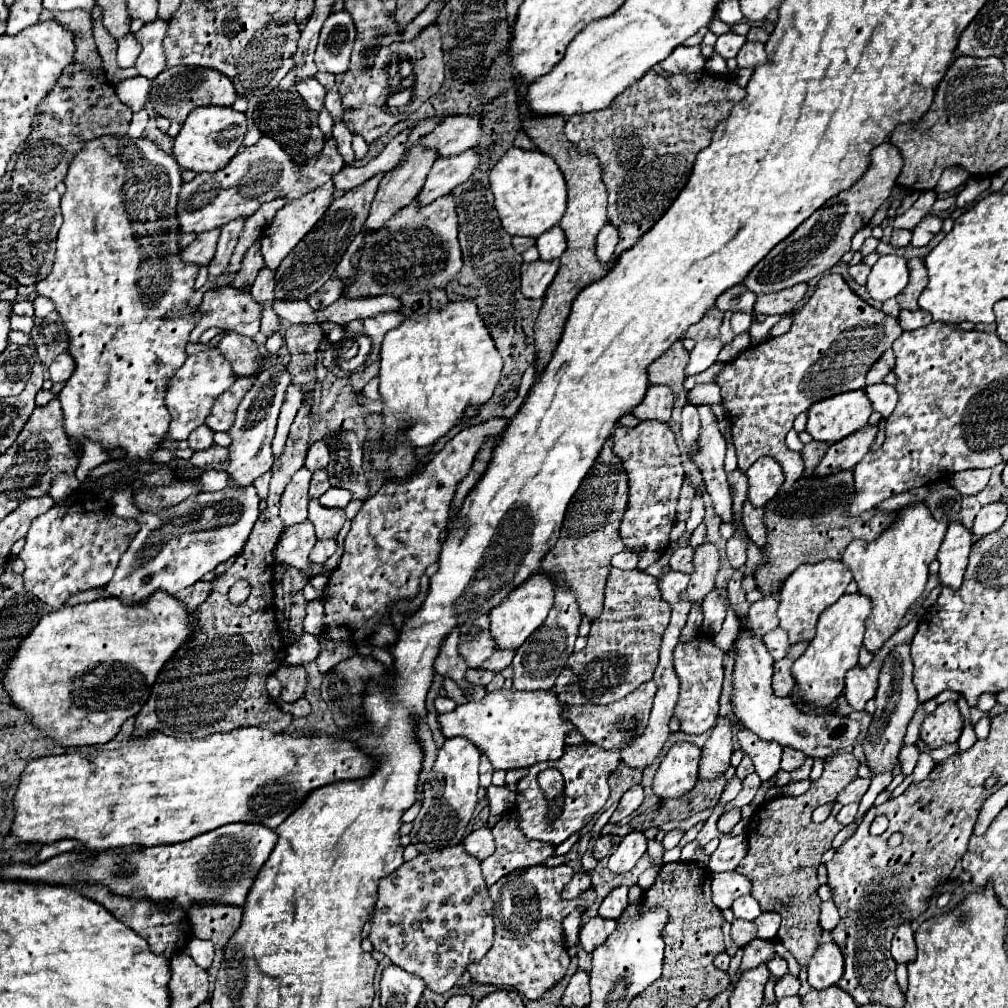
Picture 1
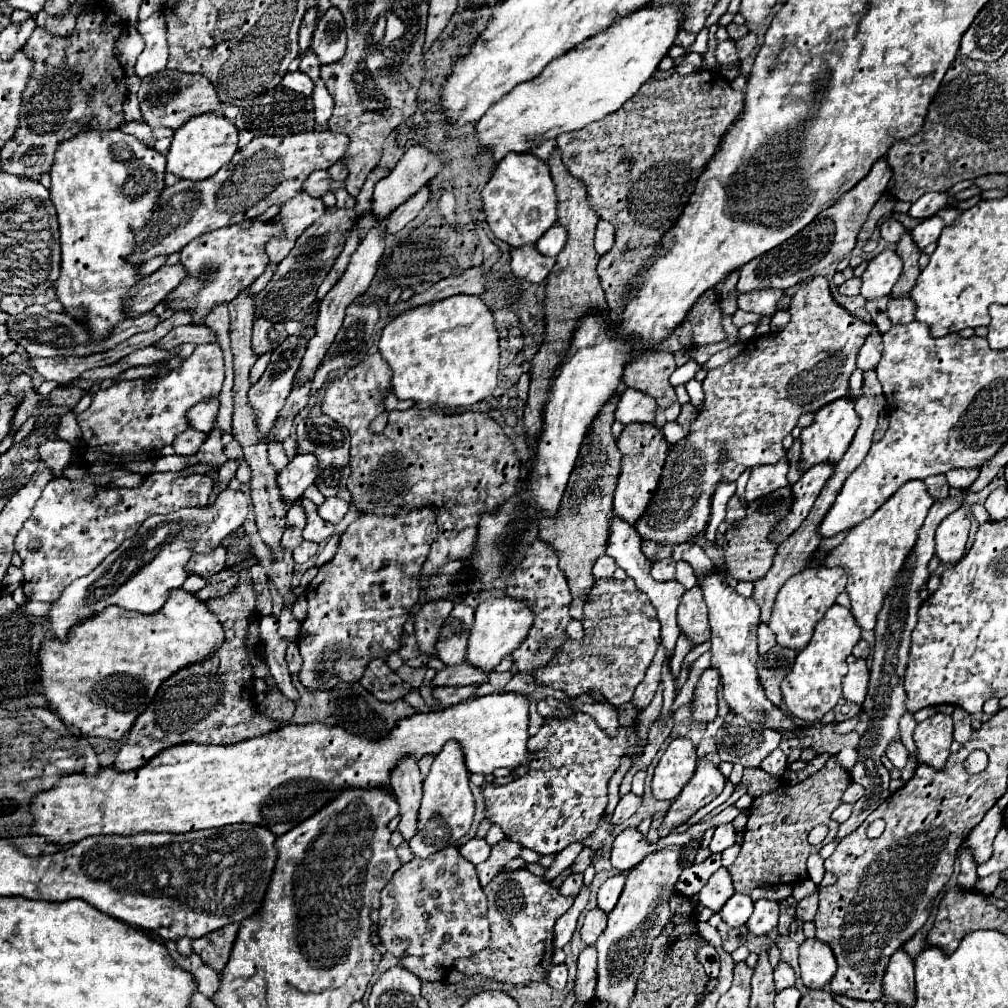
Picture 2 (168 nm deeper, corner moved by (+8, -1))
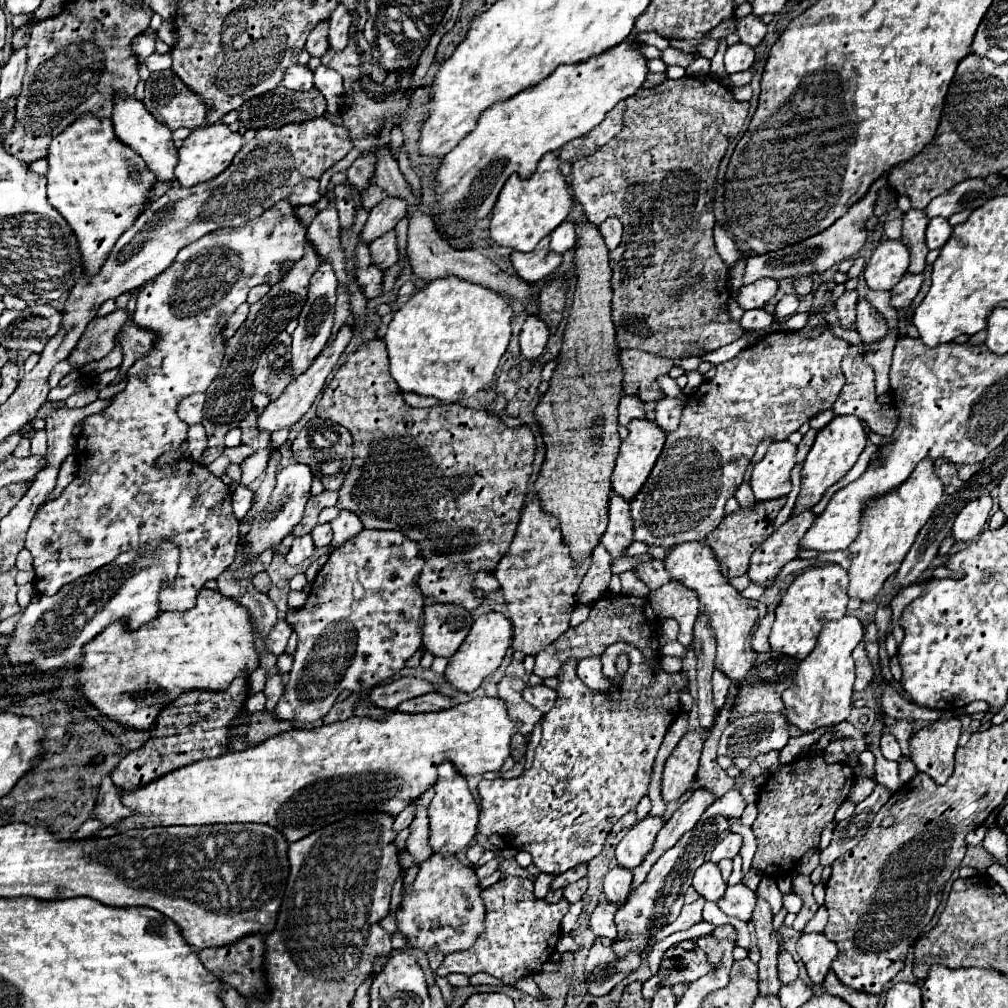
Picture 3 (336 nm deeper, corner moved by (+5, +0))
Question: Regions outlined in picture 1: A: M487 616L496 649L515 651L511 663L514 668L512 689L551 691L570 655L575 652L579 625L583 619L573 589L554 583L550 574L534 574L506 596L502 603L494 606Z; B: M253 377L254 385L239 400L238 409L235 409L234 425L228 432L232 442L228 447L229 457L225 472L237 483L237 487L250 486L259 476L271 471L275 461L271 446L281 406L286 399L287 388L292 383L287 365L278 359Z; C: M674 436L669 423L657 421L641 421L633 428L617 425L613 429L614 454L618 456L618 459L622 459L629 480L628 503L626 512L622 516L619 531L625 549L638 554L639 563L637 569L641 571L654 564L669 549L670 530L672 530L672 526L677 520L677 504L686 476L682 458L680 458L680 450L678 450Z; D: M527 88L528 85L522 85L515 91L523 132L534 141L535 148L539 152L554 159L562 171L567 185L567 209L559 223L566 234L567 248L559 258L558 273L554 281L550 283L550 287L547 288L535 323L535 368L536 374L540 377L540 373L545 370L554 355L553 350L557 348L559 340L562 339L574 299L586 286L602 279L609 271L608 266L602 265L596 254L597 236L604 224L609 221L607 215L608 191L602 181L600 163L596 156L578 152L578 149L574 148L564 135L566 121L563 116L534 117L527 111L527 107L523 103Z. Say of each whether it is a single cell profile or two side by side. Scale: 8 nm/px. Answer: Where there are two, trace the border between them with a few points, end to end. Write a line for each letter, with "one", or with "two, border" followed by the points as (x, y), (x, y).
A: two, border (554, 583), (553, 602), (544, 621), (516, 651)
B: one
C: one
D: one

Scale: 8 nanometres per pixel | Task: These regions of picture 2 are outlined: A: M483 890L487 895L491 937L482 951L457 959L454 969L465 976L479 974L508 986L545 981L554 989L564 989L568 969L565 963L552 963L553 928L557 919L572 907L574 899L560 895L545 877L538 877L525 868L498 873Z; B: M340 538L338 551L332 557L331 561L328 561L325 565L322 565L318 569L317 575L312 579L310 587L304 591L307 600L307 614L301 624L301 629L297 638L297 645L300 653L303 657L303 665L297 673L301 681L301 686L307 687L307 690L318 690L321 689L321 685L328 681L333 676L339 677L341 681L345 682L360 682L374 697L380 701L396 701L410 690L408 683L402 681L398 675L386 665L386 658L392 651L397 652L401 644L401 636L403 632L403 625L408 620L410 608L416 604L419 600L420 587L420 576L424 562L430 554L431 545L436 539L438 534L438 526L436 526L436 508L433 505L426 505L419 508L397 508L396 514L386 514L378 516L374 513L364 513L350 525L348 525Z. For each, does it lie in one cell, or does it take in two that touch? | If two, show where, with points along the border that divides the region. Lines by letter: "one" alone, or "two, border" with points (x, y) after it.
A: one
B: two, border (385, 660), (373, 657), (364, 666), (359, 681)

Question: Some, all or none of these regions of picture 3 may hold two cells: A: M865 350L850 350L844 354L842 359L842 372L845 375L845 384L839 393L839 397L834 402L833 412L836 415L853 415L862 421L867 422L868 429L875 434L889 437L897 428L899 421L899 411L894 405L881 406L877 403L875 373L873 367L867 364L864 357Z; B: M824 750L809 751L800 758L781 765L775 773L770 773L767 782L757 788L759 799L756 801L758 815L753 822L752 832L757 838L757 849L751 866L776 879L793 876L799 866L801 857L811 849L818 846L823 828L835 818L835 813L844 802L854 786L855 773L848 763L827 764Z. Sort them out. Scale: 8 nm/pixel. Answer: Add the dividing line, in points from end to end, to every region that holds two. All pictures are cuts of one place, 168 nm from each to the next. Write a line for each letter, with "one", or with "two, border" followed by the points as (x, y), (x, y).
A: one
B: one

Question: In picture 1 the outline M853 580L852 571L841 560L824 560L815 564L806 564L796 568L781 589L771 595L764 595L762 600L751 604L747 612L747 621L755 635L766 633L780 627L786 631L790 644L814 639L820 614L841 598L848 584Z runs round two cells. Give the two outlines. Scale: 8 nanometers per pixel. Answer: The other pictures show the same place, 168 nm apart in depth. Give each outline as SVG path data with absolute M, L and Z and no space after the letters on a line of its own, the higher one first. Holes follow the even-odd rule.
M824 560L796 568L781 585L781 602L777 610L779 627L786 631L790 644L814 639L820 614L841 598L853 580L852 571L841 560Z
M777 589L771 595L764 595L762 600L751 604L747 612L747 621L755 635L763 637L779 627L777 610L780 602L781 589Z

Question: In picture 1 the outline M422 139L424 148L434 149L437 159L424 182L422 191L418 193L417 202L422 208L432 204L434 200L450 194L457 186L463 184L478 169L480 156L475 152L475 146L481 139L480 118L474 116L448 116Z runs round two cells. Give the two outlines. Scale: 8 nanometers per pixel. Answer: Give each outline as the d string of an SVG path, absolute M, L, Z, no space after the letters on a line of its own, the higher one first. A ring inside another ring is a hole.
M457 115L441 121L420 139L424 148L437 152L437 158L459 156L478 145L482 132L480 118Z
M475 148L466 150L459 156L437 158L418 193L417 202L422 208L434 200L450 194L457 186L463 184L478 169L480 156Z

